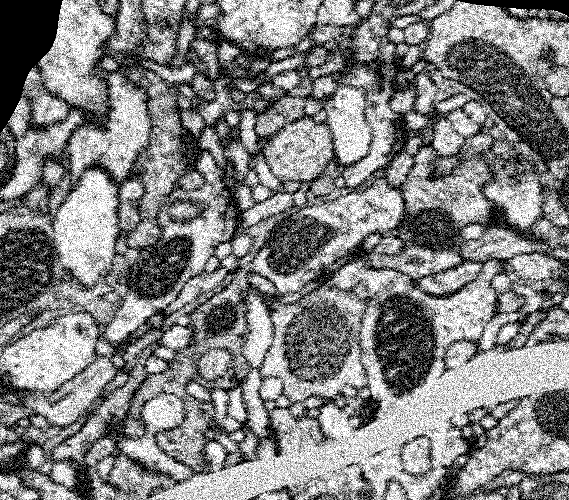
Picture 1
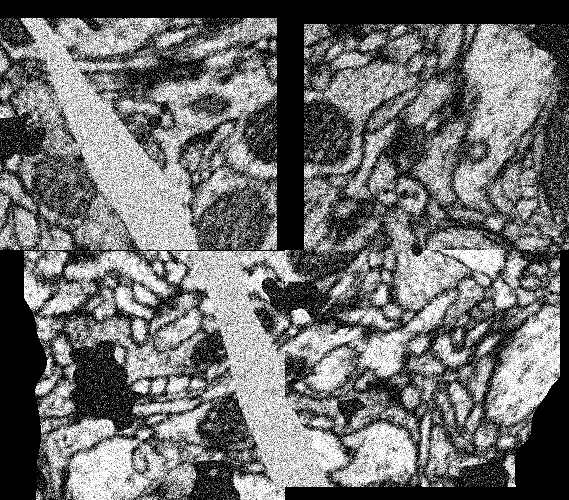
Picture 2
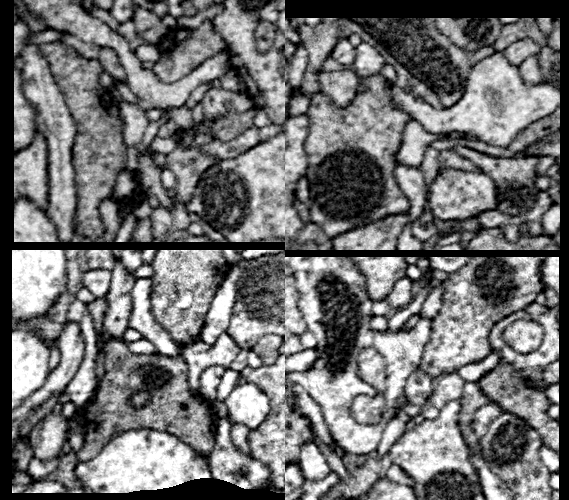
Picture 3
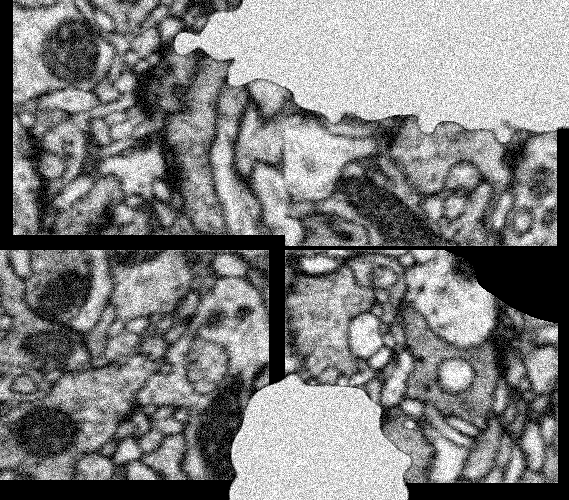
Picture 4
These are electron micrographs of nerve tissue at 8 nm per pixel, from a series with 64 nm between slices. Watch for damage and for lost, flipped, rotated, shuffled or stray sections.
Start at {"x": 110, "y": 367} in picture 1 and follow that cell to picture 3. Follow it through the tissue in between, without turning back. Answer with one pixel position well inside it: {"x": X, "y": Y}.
{"x": 46, "y": 438}

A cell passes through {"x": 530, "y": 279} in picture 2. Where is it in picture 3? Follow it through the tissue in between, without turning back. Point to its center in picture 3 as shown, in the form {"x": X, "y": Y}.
{"x": 204, "y": 0}

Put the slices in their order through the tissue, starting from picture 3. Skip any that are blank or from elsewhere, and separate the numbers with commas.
3, 4, 1, 2

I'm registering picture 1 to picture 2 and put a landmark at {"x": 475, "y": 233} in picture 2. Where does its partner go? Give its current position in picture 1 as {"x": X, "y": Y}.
{"x": 393, "y": 147}

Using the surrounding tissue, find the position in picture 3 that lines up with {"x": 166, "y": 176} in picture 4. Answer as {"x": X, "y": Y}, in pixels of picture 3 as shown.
{"x": 114, "y": 96}

